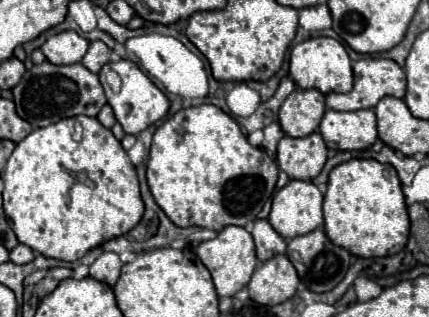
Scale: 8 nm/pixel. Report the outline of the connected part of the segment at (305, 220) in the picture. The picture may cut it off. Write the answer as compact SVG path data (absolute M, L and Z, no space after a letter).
M288 181L274 195L268 221L286 241L322 227L322 193L310 181Z

